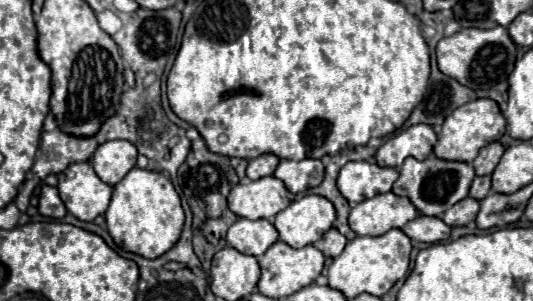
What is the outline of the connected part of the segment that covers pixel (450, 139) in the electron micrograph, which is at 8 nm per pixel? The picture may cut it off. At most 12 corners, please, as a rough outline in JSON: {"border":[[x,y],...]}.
{"border":[[472,100],[444,120],[434,154],[470,164],[500,140],[494,100]]}

